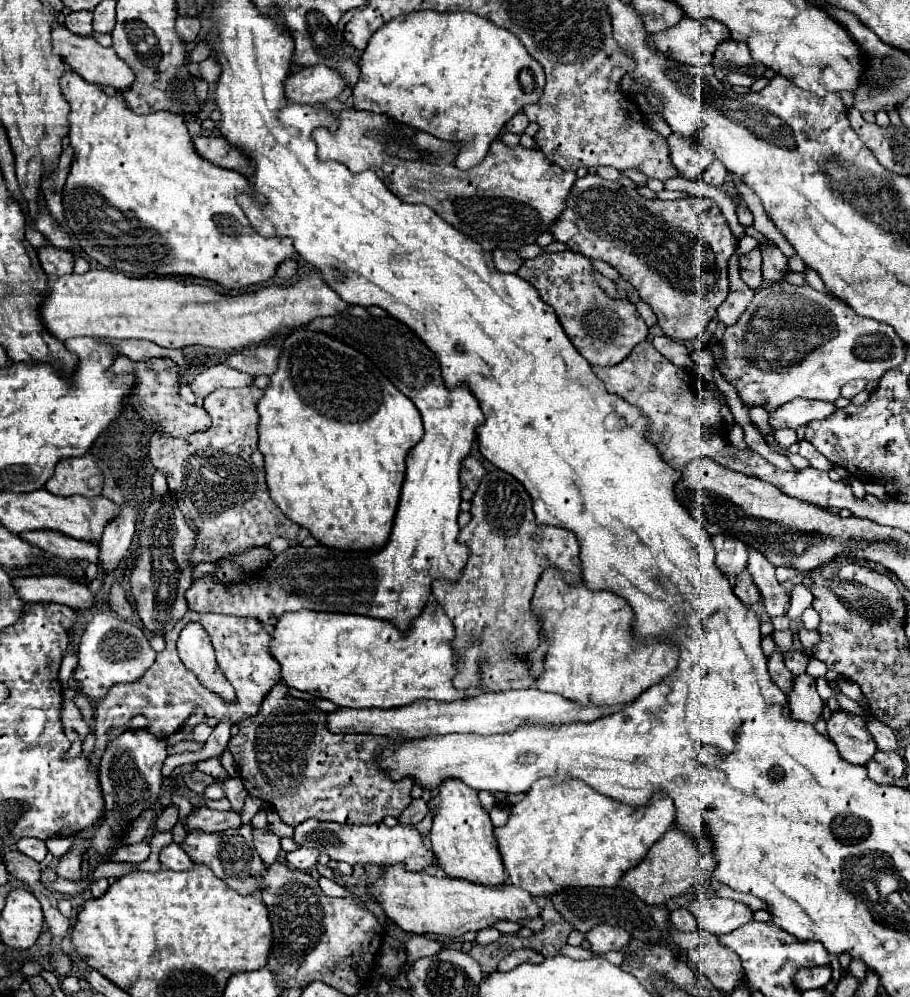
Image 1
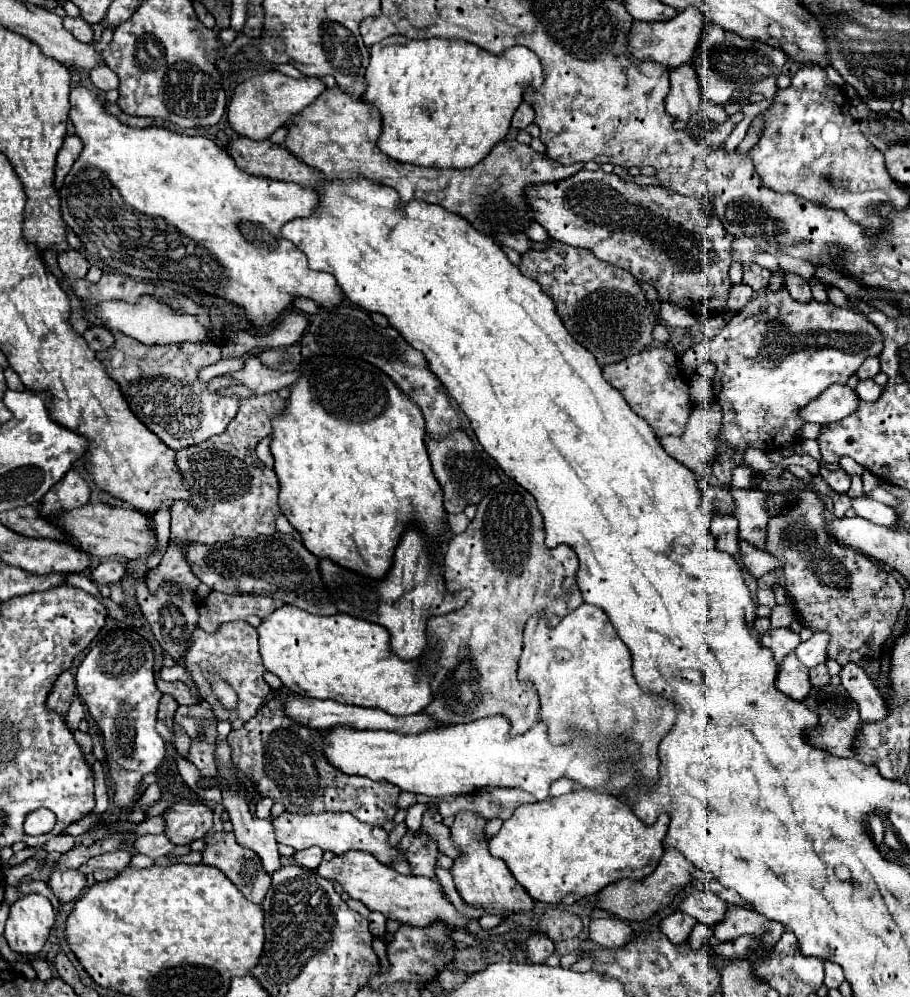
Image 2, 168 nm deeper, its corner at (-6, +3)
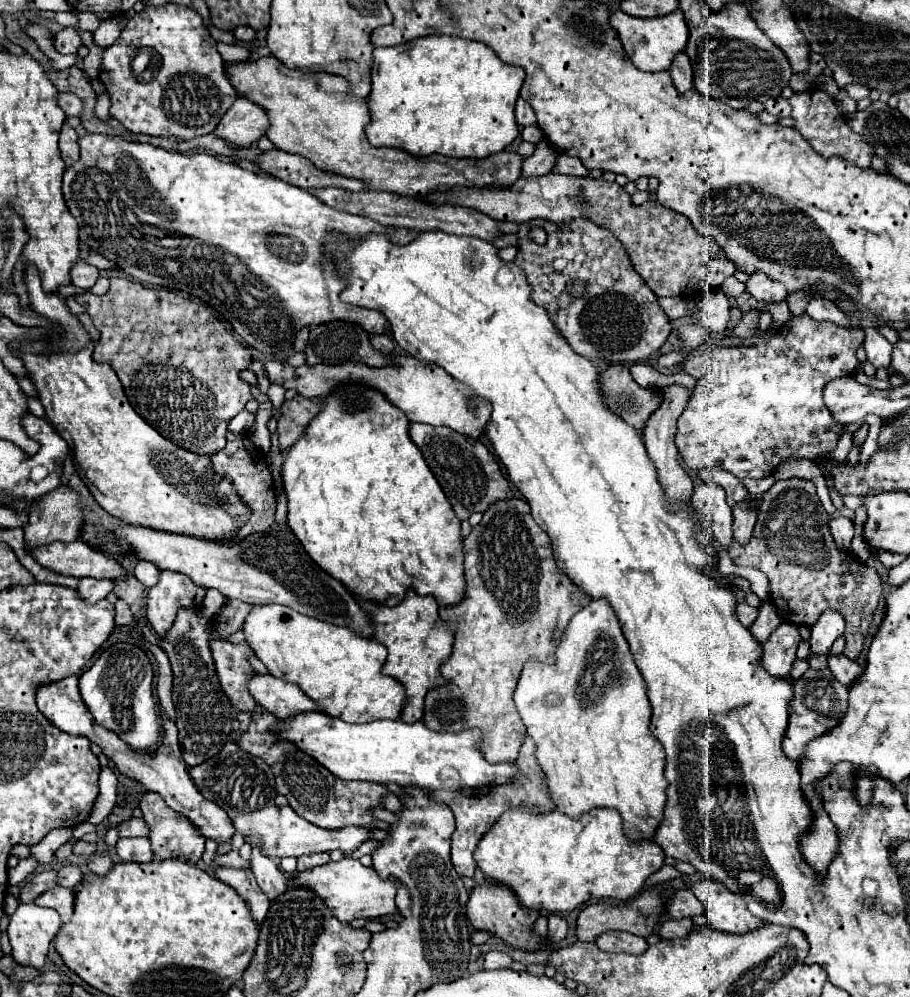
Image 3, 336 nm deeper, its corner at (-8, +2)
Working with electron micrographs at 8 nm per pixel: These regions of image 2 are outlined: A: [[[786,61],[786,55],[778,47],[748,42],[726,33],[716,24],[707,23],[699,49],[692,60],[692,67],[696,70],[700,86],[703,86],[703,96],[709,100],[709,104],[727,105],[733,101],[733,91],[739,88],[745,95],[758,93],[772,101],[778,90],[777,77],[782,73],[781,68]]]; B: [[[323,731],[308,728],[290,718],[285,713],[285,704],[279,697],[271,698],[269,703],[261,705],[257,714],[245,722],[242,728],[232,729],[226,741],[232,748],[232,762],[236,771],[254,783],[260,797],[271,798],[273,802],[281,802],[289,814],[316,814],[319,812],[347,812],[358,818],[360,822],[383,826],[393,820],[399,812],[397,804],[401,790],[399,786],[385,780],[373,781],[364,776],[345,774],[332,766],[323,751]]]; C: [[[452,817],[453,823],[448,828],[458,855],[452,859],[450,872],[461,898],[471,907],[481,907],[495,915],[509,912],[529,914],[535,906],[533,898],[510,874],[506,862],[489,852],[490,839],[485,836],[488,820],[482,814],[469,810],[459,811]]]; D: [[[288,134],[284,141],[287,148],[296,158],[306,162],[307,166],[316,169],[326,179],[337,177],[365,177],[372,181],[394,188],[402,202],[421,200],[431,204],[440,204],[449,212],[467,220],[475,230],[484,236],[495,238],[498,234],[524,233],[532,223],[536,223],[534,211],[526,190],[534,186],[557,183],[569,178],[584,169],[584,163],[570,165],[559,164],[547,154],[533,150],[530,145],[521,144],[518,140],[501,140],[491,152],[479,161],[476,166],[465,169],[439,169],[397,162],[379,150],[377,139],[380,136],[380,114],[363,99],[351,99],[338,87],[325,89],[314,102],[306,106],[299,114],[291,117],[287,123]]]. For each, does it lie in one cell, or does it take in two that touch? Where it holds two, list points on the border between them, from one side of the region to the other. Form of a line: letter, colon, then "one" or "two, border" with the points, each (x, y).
A: one
B: one
C: one
D: one

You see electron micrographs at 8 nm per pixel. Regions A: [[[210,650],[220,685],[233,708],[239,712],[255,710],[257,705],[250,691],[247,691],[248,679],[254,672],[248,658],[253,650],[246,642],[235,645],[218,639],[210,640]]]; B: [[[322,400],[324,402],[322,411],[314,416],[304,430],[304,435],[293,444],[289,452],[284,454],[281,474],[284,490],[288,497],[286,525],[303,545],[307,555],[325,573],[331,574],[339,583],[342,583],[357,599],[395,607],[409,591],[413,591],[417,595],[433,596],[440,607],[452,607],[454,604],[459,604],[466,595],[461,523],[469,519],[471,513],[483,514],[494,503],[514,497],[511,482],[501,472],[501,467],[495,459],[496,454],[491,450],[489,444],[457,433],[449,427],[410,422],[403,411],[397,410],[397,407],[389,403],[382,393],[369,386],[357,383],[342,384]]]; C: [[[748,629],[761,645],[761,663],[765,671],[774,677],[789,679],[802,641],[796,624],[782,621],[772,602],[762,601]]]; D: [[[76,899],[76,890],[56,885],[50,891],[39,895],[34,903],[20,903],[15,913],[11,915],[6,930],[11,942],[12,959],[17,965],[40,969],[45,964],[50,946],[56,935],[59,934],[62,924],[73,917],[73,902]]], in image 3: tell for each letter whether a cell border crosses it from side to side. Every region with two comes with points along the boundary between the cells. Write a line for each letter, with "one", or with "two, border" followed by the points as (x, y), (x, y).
A: one
B: two, border (410, 422), (408, 437), (422, 455), (451, 505), (453, 513), (461, 522)
C: two, border (782, 621), (771, 633), (760, 644)
D: two, border (34, 903), (38, 906), (53, 909), (62, 923)

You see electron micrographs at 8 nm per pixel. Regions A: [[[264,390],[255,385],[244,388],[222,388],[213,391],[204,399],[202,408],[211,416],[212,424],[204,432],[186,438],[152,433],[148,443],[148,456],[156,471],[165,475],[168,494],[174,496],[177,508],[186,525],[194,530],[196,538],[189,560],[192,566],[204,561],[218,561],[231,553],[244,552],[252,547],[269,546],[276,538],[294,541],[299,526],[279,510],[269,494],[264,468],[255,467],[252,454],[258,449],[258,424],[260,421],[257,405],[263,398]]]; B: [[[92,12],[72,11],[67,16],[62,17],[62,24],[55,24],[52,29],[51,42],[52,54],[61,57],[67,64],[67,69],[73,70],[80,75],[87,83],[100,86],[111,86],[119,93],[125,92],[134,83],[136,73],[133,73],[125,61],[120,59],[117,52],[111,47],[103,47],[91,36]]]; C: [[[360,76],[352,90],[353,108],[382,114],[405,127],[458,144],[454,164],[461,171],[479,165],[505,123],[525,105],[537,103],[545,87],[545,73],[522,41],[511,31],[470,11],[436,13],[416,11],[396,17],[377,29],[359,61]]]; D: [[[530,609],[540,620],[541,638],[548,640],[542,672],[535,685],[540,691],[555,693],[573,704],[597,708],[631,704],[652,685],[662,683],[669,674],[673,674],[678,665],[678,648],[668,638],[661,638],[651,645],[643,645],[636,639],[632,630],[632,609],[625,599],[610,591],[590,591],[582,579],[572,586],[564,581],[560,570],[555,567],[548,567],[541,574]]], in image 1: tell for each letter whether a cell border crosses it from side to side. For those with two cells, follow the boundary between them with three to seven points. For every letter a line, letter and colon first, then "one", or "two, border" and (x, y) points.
A: one
B: two, border (61, 24), (78, 36), (90, 36)
C: one
D: one

